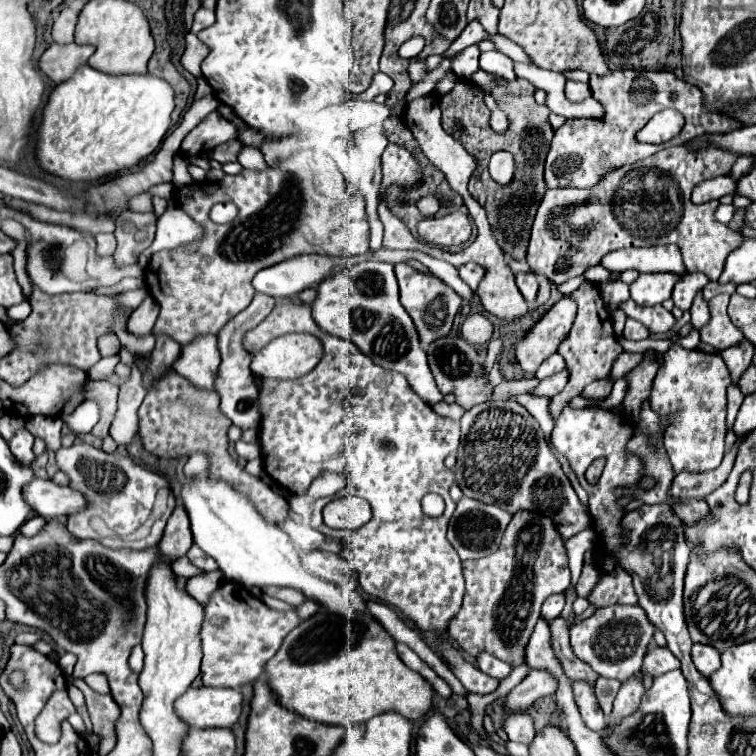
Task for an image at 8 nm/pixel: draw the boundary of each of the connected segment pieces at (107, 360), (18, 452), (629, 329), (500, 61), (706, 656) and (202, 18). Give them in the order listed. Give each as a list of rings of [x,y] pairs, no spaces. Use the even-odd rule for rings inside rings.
[[[118,355],[104,357],[104,359],[100,359],[100,361],[90,369],[88,377],[90,377],[92,381],[100,381],[100,379],[104,379],[104,377],[108,377],[108,375],[112,375],[112,373],[114,373],[116,363],[118,363]]]
[[[20,429],[20,431],[12,437],[12,441],[8,443],[12,455],[16,457],[16,461],[18,461],[20,465],[22,465],[22,463],[32,463],[32,461],[36,459],[34,453],[32,453],[32,443],[34,443],[34,437],[32,437],[32,433],[26,431],[26,429]]]
[[[628,319],[626,327],[624,327],[624,337],[626,339],[646,339],[646,337],[650,337],[650,331],[640,321]]]
[[[488,51],[480,55],[480,69],[506,81],[512,81],[512,65],[512,59],[500,51]]]
[[[692,645],[692,661],[704,677],[710,677],[720,669],[720,653],[710,645]]]
[[[198,9],[194,15],[194,25],[192,25],[192,33],[196,35],[198,31],[202,31],[204,27],[214,23],[214,9]]]

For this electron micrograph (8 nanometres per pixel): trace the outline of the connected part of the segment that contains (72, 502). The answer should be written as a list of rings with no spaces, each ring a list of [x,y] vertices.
[[[38,477],[22,487],[22,497],[44,519],[70,515],[86,505],[82,495],[78,495],[76,491],[54,485],[50,479]]]

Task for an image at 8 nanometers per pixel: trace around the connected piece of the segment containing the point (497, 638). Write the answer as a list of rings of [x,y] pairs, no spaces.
[[[518,511],[504,533],[500,549],[490,557],[464,561],[462,569],[466,595],[462,611],[458,611],[458,619],[450,623],[448,633],[474,657],[488,651],[512,667],[524,663],[524,647],[540,619],[542,603],[546,597],[564,593],[570,587],[566,547],[552,519]]]

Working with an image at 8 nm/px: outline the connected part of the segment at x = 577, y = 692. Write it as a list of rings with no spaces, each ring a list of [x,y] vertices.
[[[572,681],[572,691],[574,691],[576,707],[578,707],[584,723],[592,731],[602,733],[606,727],[606,717],[598,705],[596,695],[594,695],[594,685],[590,685],[588,681]]]

